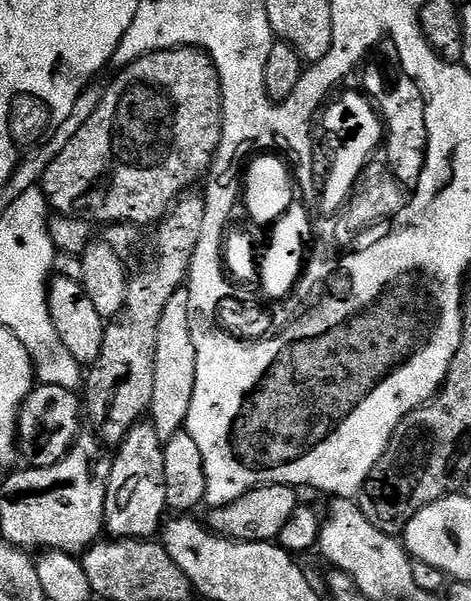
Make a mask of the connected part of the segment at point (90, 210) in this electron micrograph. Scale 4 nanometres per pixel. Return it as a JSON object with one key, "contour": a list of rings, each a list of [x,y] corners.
{"contour":[[[187,47],[147,53],[117,73],[120,74],[109,83],[108,90],[103,90],[94,115],[78,127],[78,135],[46,167],[42,188],[49,206],[59,216],[78,217],[89,223],[108,221],[152,227],[212,166],[224,130],[220,76],[209,53]]]}

